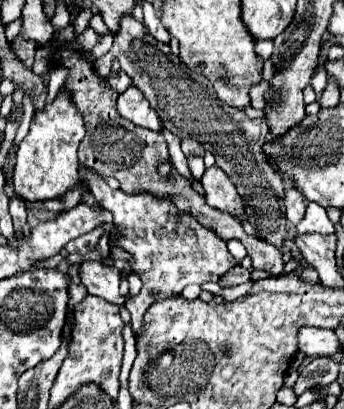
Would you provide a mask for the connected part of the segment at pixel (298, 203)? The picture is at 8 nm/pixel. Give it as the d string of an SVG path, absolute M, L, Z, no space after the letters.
M289 188L289 192L285 194L287 220L289 220L291 224L299 224L301 218L305 216L305 208L307 208L307 204L305 204L303 194L301 194L299 190L295 190L295 188Z

